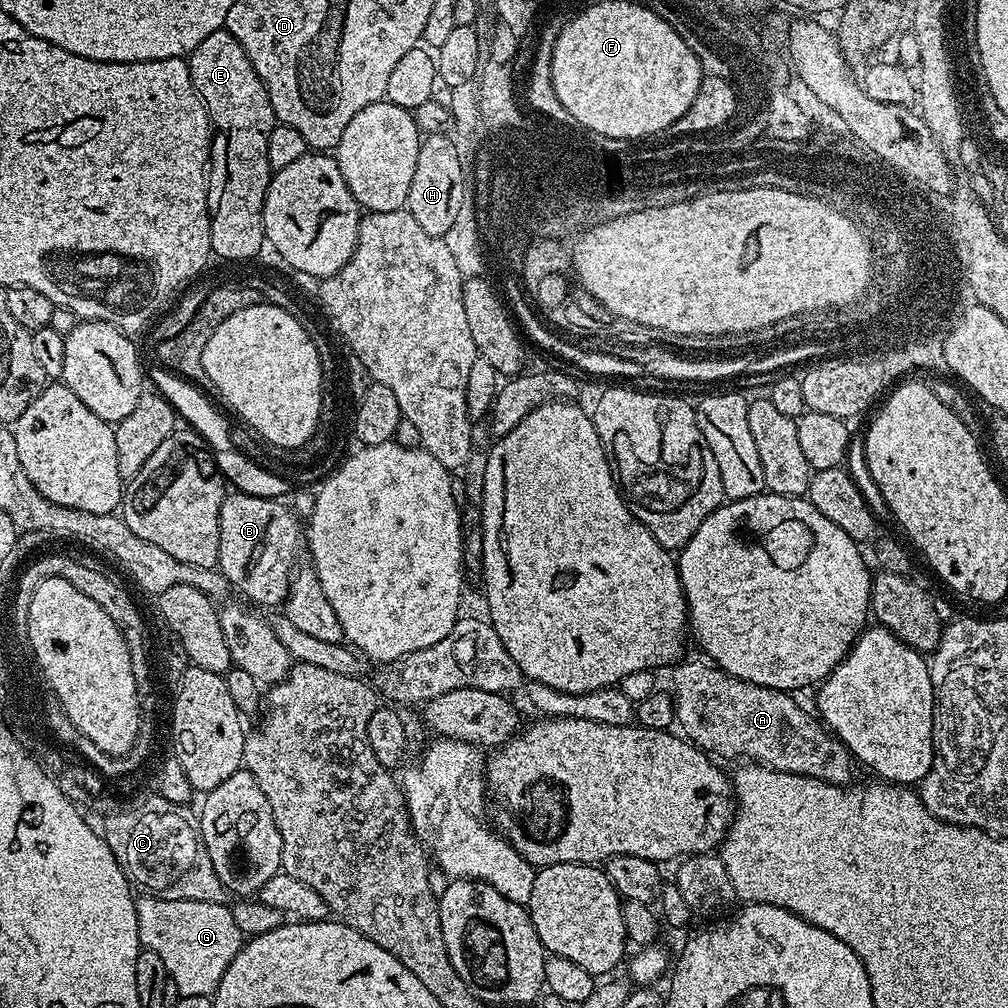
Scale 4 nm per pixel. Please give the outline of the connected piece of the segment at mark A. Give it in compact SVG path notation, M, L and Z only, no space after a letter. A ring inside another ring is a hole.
M681 659L671 669L670 692L675 703L675 723L684 727L683 735L697 748L721 761L741 759L831 784L853 783L858 764L852 753L795 700L795 695L746 682L723 672L707 659L688 659Z

